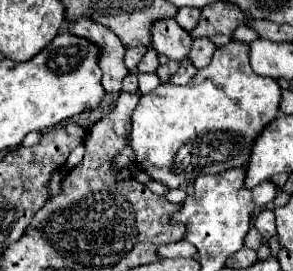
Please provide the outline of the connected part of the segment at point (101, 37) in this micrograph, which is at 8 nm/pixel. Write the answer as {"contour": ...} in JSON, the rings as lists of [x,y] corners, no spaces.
{"contour":[[[86,20],[68,24],[68,32],[80,38],[86,38],[88,42],[94,42],[98,46],[100,50],[98,66],[104,72],[102,86],[108,94],[118,94],[122,90],[122,80],[128,74],[122,58],[126,48],[122,46],[122,42],[118,42],[118,36],[112,30],[106,30],[104,26],[98,26],[96,22],[86,22]]]}

